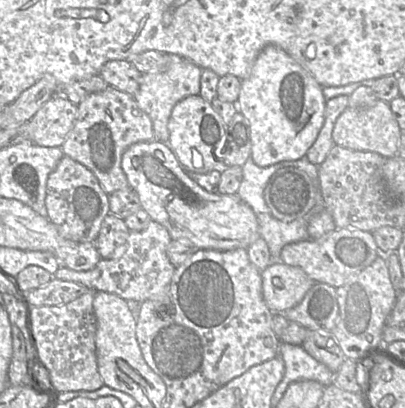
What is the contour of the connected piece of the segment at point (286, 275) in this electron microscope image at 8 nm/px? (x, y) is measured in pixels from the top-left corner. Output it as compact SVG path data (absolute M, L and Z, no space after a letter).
M273 260L261 272L262 294L273 313L285 313L297 306L316 283L301 268Z

